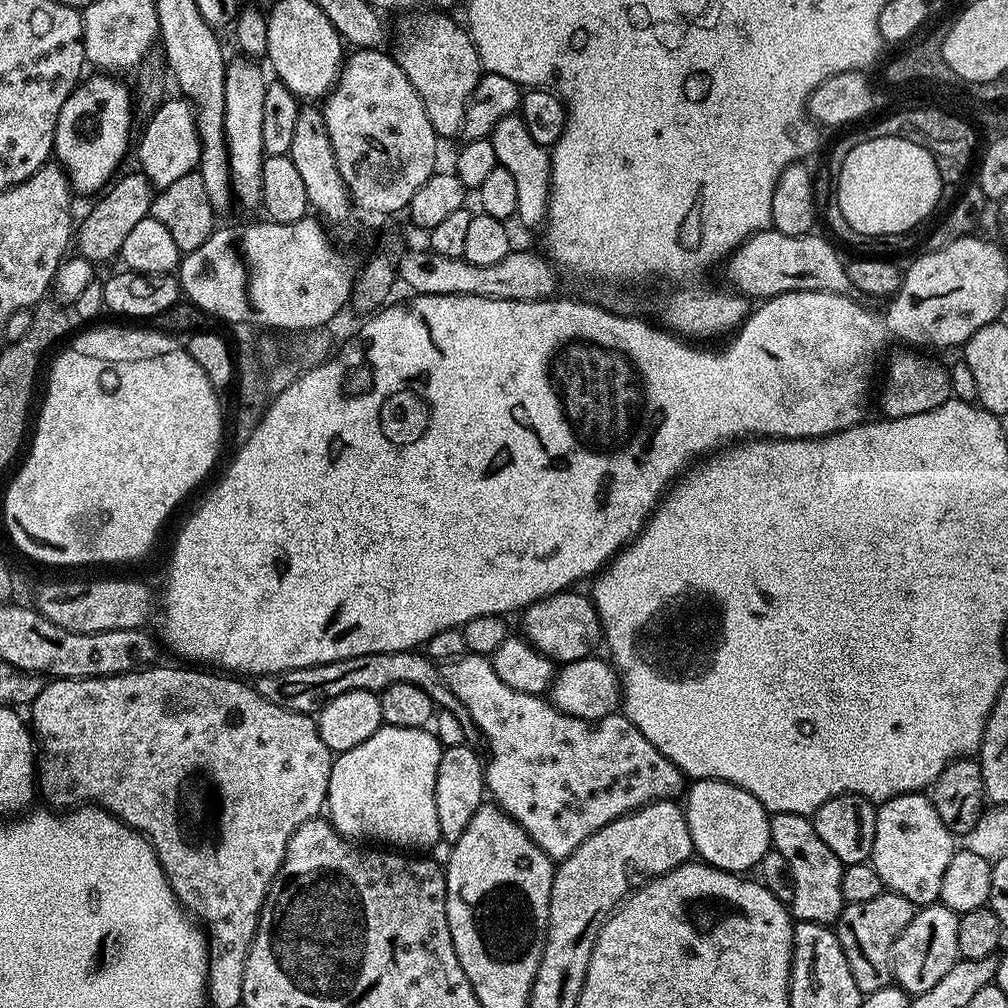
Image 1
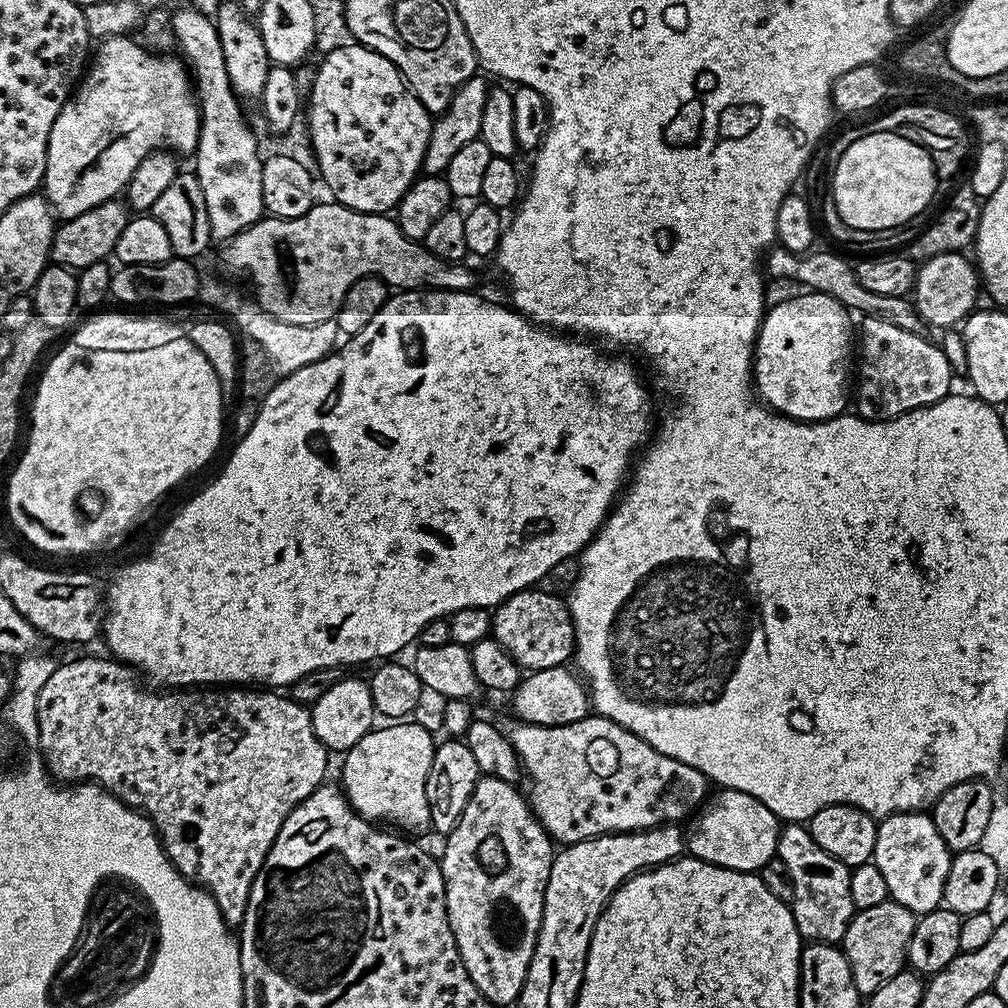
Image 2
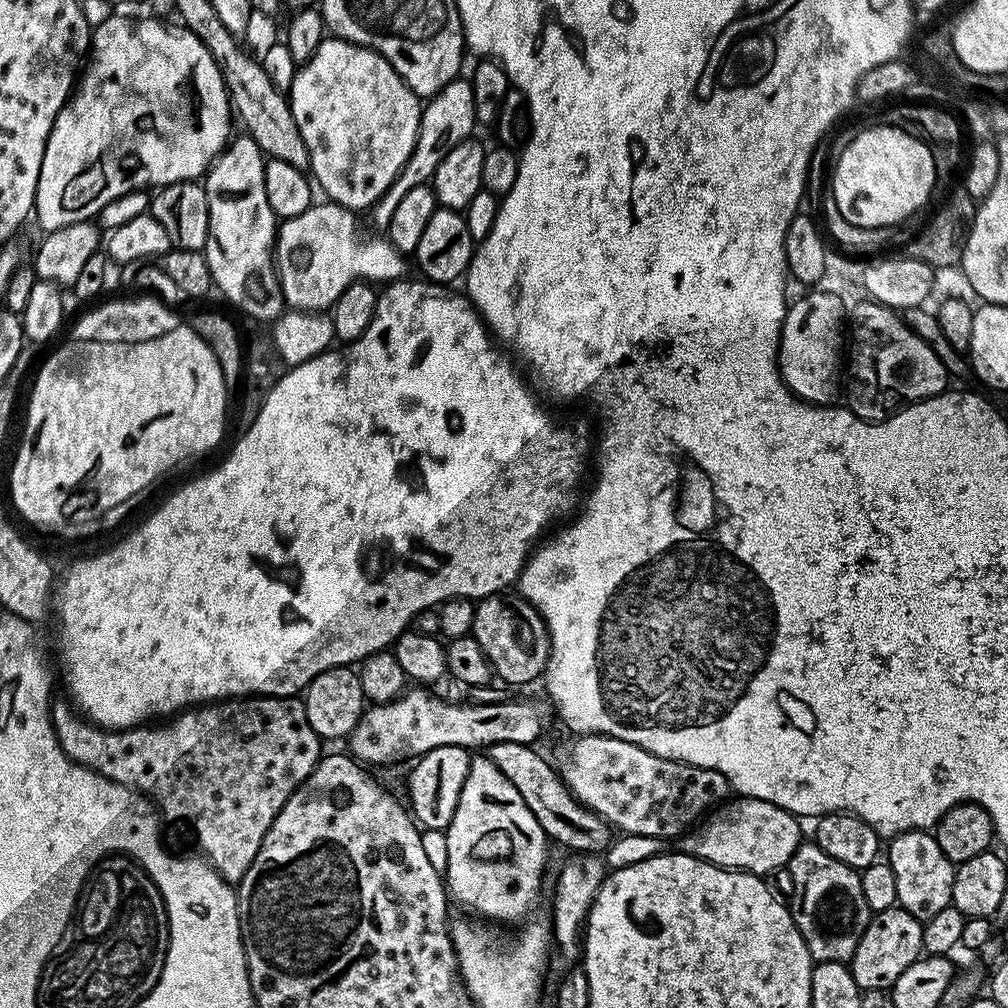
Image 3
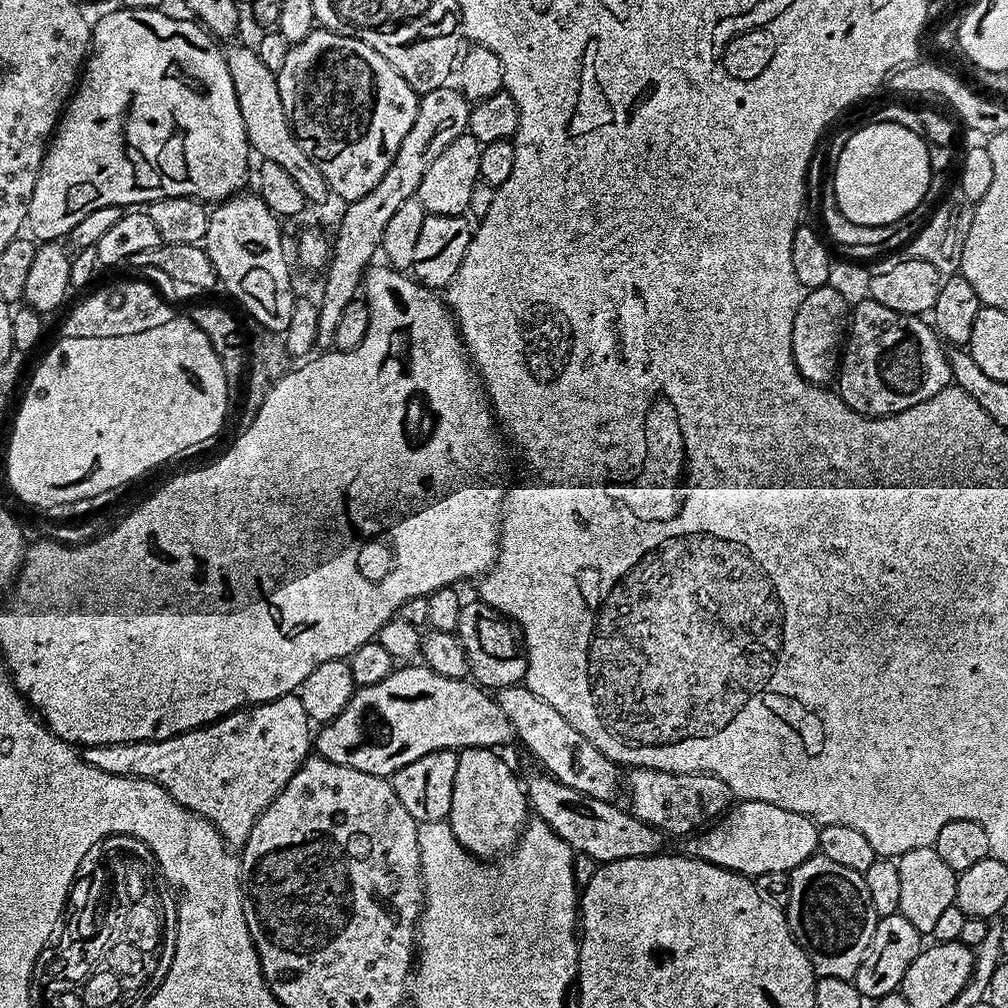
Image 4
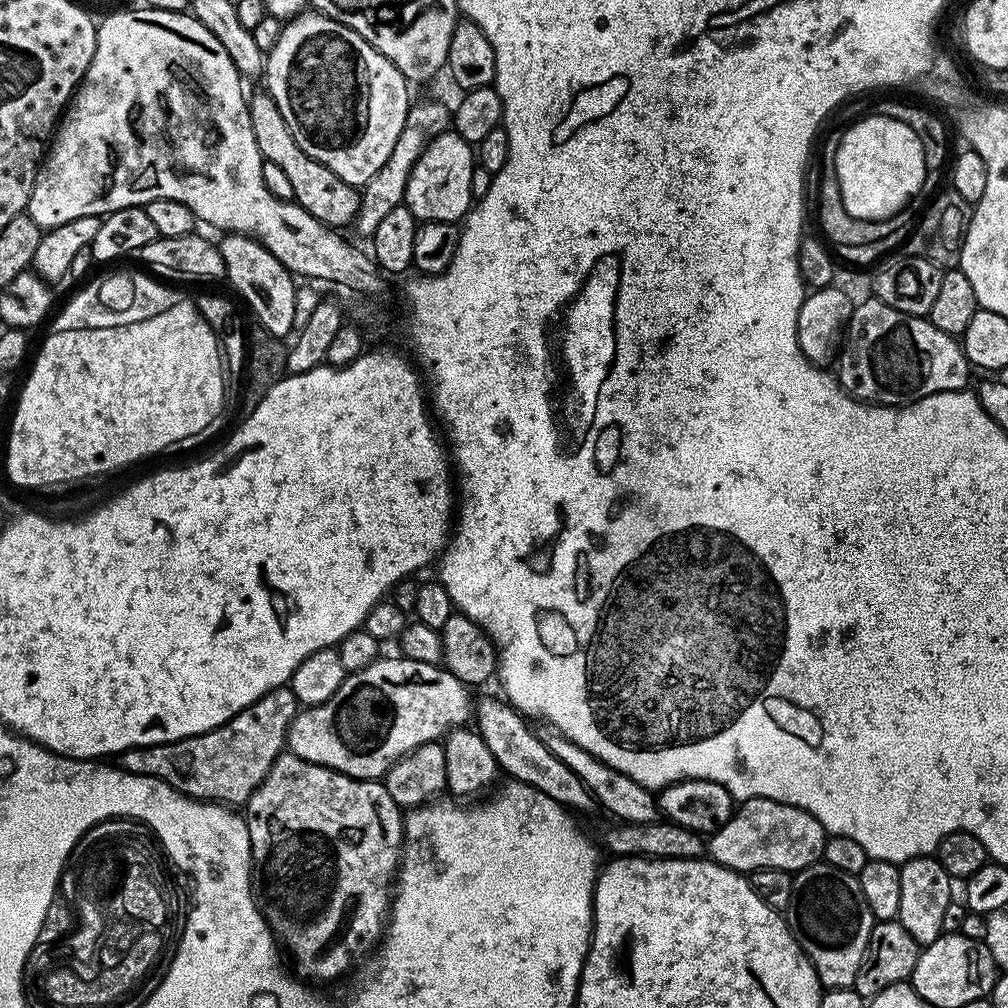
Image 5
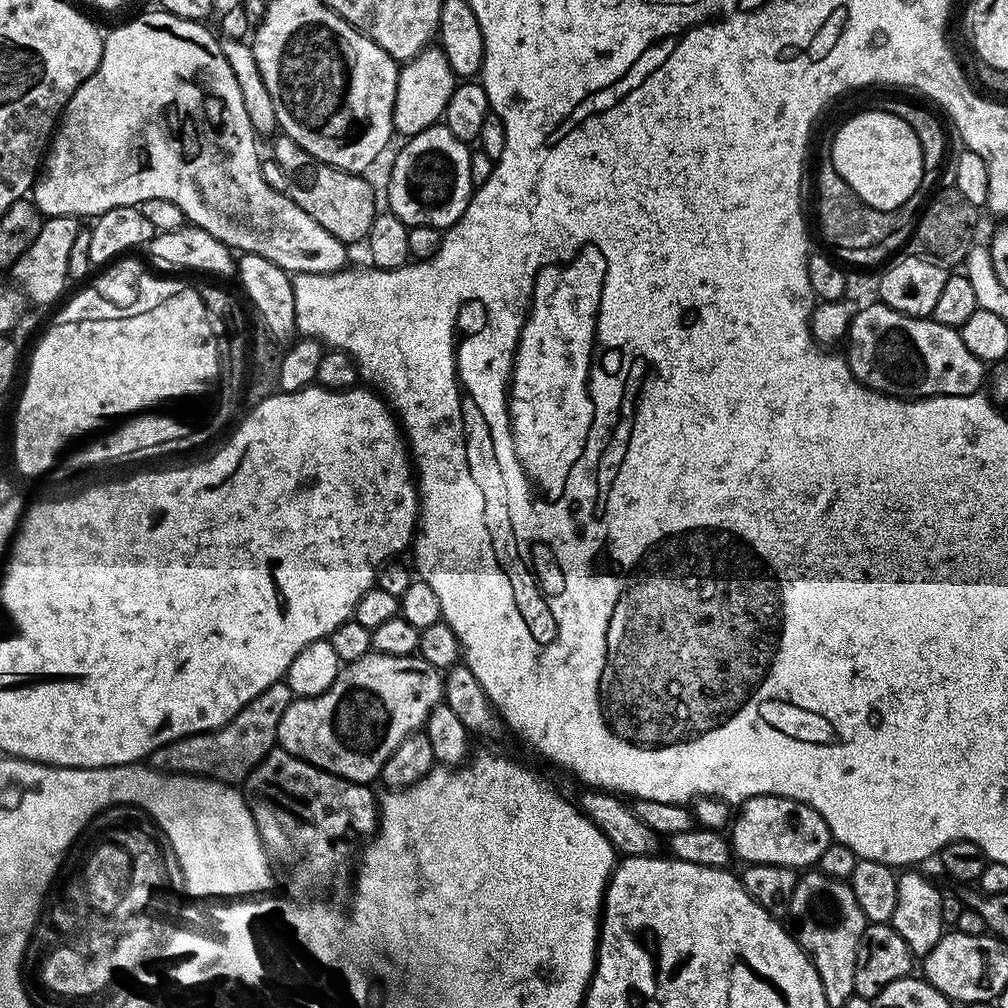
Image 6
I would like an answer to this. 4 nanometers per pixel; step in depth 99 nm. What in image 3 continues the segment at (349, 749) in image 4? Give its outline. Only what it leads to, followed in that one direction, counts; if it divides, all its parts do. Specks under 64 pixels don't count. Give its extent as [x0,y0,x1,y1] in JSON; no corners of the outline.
[346,686,544,766]

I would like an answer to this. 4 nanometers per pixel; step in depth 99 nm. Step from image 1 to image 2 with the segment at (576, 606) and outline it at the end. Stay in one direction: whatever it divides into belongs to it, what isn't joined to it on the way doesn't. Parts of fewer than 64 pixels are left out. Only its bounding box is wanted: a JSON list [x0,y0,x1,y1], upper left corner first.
[490,590,576,673]

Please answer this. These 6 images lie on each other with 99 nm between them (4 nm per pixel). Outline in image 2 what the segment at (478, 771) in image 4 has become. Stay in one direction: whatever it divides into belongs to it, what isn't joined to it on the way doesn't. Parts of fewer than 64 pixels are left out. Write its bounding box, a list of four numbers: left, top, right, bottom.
[438,775,554,1006]

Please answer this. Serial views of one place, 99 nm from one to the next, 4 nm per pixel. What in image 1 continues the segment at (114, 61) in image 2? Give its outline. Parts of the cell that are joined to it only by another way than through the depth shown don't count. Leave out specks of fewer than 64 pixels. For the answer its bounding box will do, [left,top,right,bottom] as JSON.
[54,74,134,193]

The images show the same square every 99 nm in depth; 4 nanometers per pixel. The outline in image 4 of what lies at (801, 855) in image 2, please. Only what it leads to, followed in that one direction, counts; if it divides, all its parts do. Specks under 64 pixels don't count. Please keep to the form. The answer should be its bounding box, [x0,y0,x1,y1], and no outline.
[786,854,878,981]

